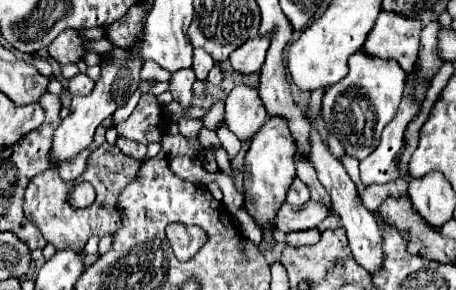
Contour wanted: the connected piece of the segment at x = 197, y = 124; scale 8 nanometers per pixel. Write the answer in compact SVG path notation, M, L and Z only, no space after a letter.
M180 119L180 135L184 137L198 137L198 131L202 127L202 121L192 121L192 119Z

